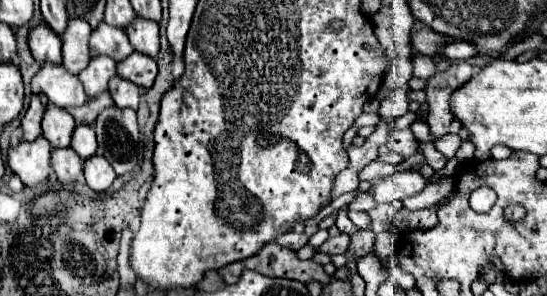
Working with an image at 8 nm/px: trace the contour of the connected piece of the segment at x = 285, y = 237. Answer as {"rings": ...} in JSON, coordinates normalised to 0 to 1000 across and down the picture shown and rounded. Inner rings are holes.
{"rings":[[[530,780],[530,787],[516,787],[501,807],[508,828],[516,834],[527,834],[527,841],[537,841],[545,848],[548,834],[556,834],[563,821],[563,794],[559,787],[548,787],[548,780]]]}

